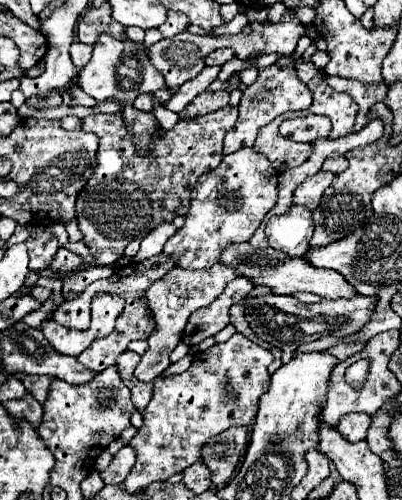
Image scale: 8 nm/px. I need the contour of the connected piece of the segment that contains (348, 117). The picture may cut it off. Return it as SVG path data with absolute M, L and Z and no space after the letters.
M309 82L309 90L313 92L313 104L305 110L307 114L325 114L333 122L333 130L329 138L347 136L353 130L357 104L349 94L335 92L327 86L327 82Z

